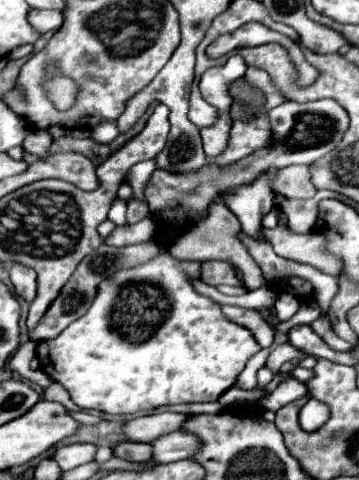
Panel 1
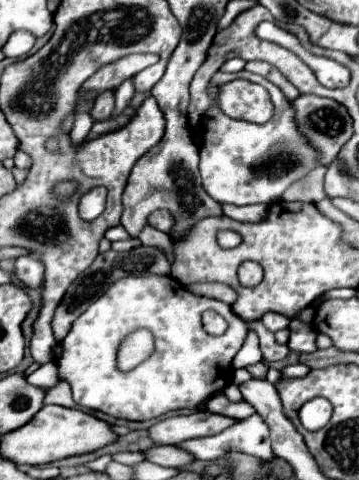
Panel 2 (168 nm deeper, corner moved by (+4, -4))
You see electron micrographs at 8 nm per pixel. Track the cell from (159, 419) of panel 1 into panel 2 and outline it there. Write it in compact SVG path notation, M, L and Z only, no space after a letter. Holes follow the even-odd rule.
M197 411L191 415L167 417L159 423L155 423L153 427L149 427L149 437L157 445L175 445L175 443L193 439L193 437L217 435L235 423L237 423L237 419L233 419L233 417L217 415L211 411Z

